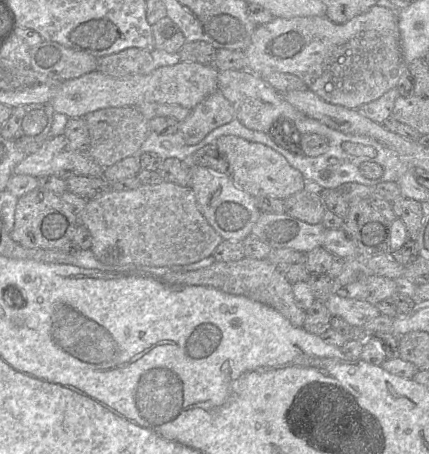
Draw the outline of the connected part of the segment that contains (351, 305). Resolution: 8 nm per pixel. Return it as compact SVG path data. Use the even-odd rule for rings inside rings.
M333 293L325 305L330 315L340 317L353 326L363 327L381 313L376 305L363 299L344 298Z

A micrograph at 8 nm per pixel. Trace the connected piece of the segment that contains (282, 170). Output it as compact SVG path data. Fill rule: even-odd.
M224 135L216 140L216 145L230 165L233 182L254 198L270 196L285 200L305 188L302 174L281 154L264 144L250 142L233 135Z

